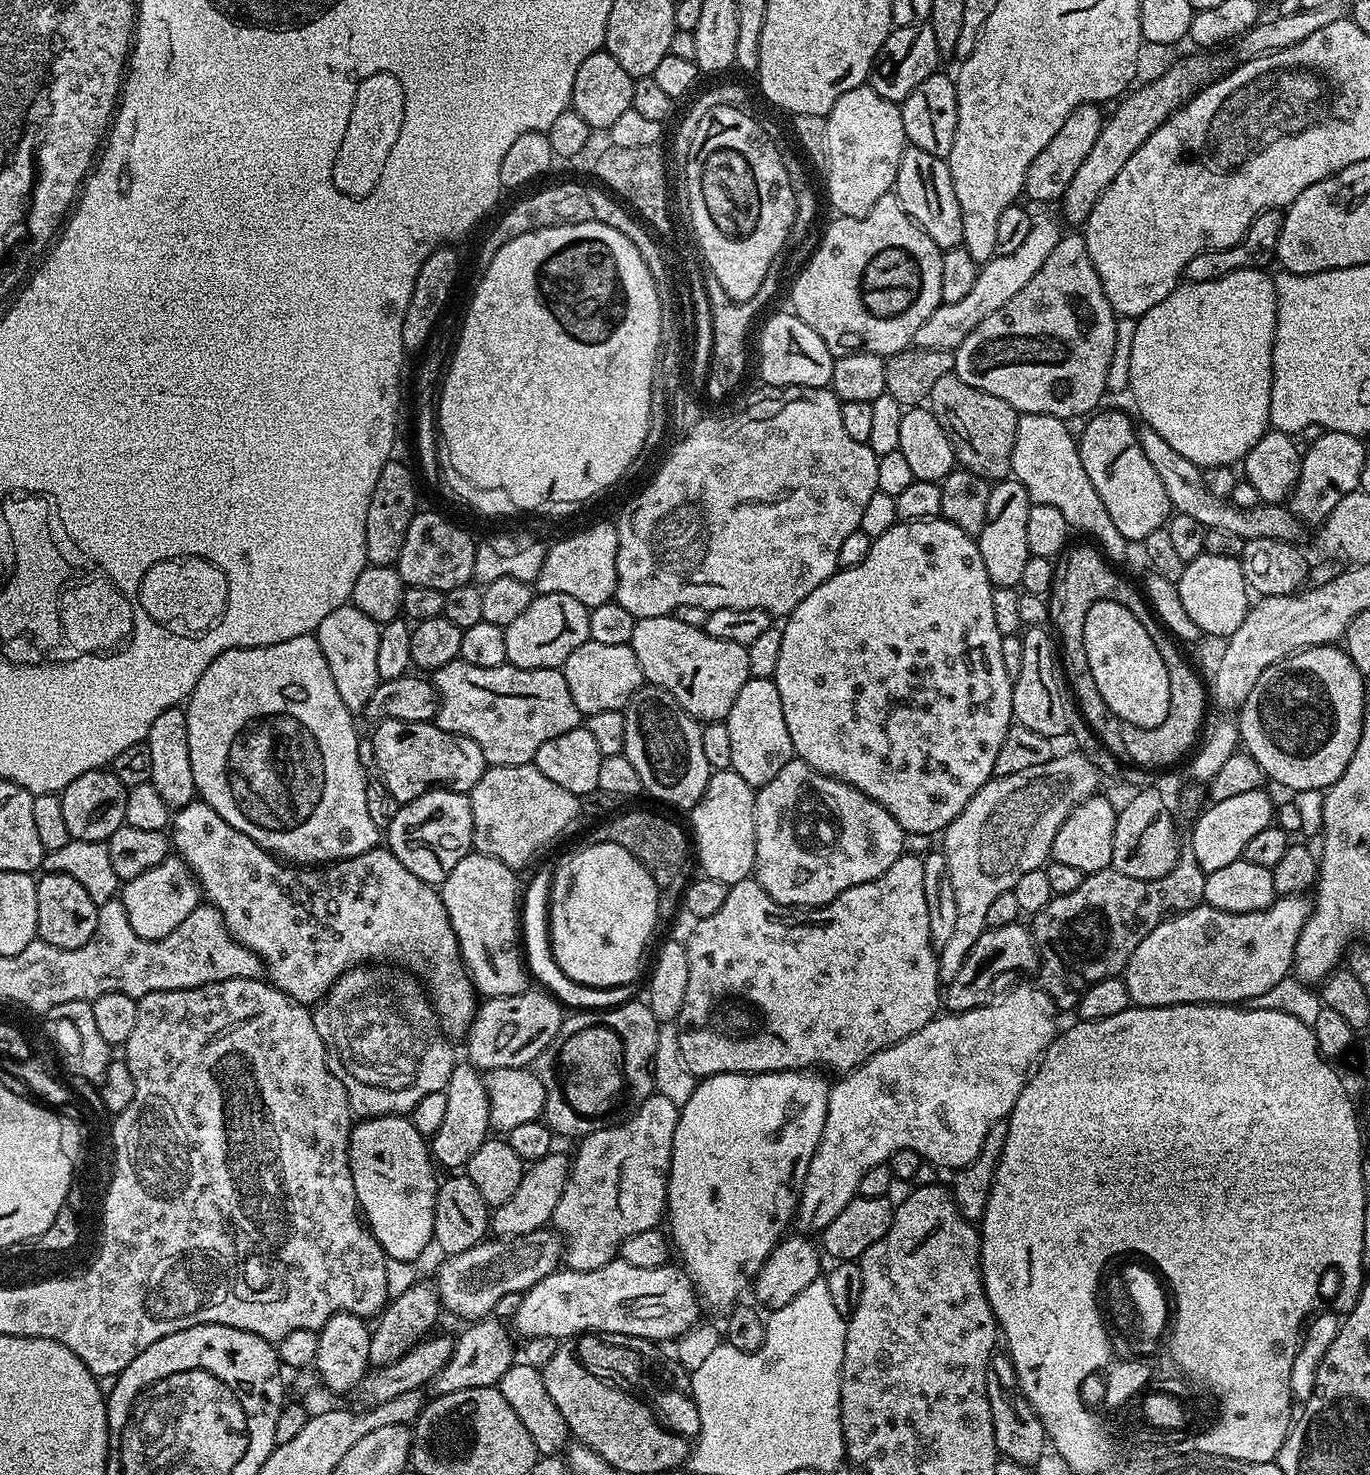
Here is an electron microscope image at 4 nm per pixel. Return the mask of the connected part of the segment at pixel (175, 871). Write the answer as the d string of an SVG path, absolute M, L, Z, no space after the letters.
M170 854L162 862L158 862L158 866L150 866L146 874L138 874L138 878L123 881L118 899L138 938L161 940L166 938L166 934L178 930L178 926L182 926L182 922L190 918L193 910L201 907L202 893L186 861L180 859L179 855Z

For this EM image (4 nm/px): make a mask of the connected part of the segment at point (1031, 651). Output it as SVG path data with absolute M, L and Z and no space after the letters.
M1047 627L1028 628L1023 633L1022 670L1018 670L1012 681L1012 715L1015 723L1026 726L1026 730L1034 730L1034 734L1057 738L1067 737L1072 731L1072 690L1068 687L1064 666L1060 663L1057 641Z

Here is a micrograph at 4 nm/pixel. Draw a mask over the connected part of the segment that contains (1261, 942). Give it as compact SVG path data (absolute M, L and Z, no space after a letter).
M1303 895L1281 896L1262 912L1227 912L1201 903L1197 908L1187 908L1167 917L1146 938L1140 948L1152 948L1152 1000L1151 1007L1175 1004L1227 1004L1247 1002L1290 976L1296 959L1298 934L1306 926L1310 904Z

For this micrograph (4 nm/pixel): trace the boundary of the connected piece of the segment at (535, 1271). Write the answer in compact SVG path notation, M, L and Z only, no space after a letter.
M541 1230L509 1236L488 1238L457 1256L449 1256L436 1272L434 1287L440 1303L456 1316L465 1316L465 1321L495 1313L498 1298L506 1294L521 1294L561 1267L565 1241L555 1231Z

